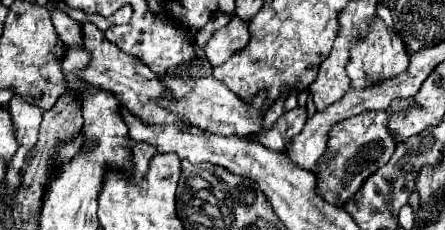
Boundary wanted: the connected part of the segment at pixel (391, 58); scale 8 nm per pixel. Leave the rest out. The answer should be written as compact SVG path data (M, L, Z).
M380 18L372 20L368 36L362 42L358 42L352 48L350 54L352 54L352 58L350 58L348 66L346 66L346 74L350 76L352 88L356 88L356 90L364 90L364 88L368 88L372 84L384 82L384 78L396 78L410 64L410 58L408 58L408 52L404 48L404 42Z

